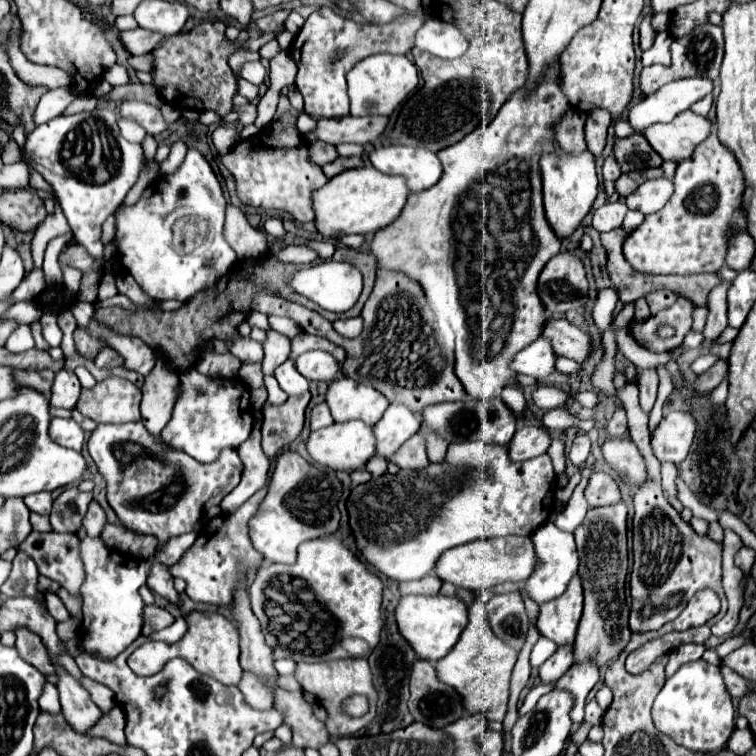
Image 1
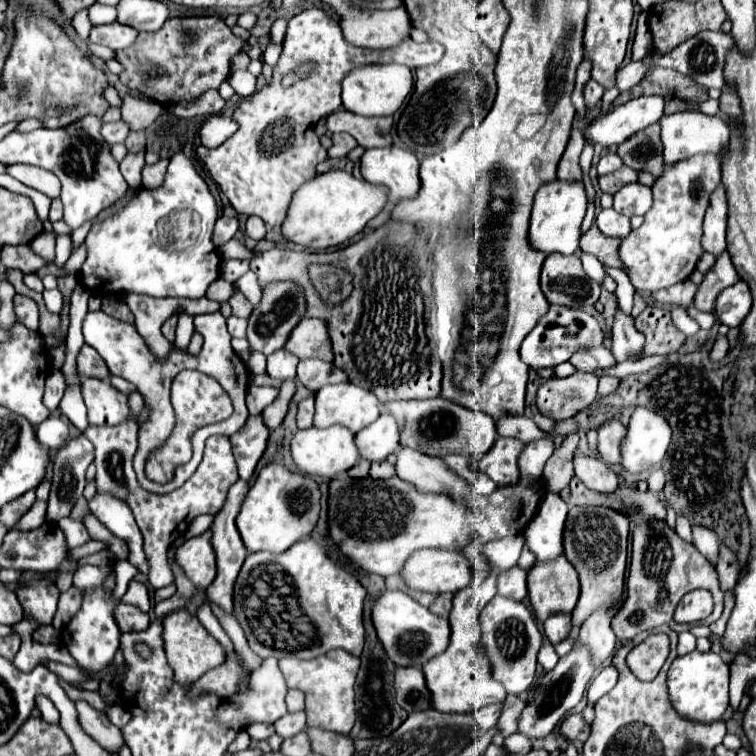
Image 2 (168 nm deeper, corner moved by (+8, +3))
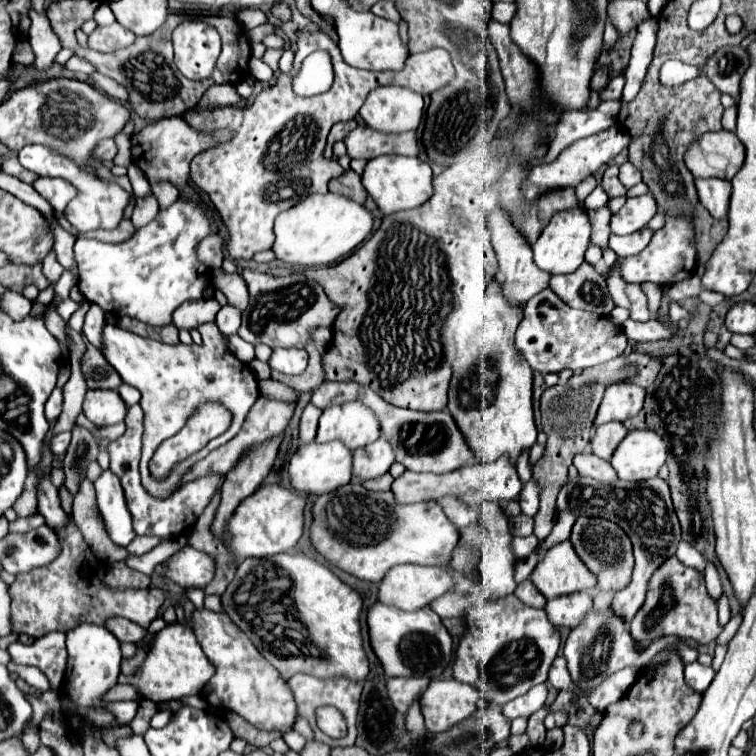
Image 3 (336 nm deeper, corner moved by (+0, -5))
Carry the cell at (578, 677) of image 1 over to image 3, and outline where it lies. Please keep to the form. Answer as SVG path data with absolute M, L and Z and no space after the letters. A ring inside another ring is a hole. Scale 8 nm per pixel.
M581 477L577 483L571 483L559 489L557 509L571 511L575 517L587 515L587 517L609 519L621 525L621 529L633 541L633 551L635 551L633 581L627 585L627 589L621 589L619 593L615 593L611 601L613 613L621 621L625 621L625 625L629 625L645 601L647 581L653 575L653 569L657 569L657 565L661 565L665 557L675 553L677 543L681 539L681 527L671 505L667 481L653 477L649 481L639 481L639 483L615 481L613 485L601 485L599 481L589 481L587 477Z

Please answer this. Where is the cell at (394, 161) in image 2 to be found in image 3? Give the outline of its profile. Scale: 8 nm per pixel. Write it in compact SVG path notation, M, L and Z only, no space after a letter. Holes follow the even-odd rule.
M381 155L367 163L363 173L363 187L377 203L383 215L393 215L397 211L413 209L431 199L431 167L419 157L401 157L401 155Z

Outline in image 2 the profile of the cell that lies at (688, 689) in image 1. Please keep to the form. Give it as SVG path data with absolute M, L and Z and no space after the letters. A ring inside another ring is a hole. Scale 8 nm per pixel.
M687 653L683 657L677 657L671 663L669 677L669 697L673 707L685 717L685 719L697 719L703 723L719 721L725 713L725 707L729 703L729 665L715 653Z

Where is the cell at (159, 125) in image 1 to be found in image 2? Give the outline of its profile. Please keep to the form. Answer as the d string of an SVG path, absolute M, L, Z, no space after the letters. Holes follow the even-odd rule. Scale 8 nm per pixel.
M117 121L117 123L107 123L107 125L103 125L103 127L101 127L101 135L105 137L105 141L107 141L109 145L123 143L127 133L129 133L129 127L127 127L123 121Z

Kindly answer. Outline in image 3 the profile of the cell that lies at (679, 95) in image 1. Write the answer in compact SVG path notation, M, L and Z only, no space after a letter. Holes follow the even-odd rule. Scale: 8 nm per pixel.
M613 125L601 133L595 133L591 137L583 137L579 141L575 141L573 145L569 145L567 149L561 151L561 155L553 161L553 163L543 163L543 165L535 165L529 173L529 179L523 185L523 193L533 199L537 193L543 193L543 189L557 189L557 187L575 187L577 183L581 183L587 175L593 175L601 165L607 165L613 157L617 157L623 149L629 147L629 143L633 141L631 135L625 135L621 125Z

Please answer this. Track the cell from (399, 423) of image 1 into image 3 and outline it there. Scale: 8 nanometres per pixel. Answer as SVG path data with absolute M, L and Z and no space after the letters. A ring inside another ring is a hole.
M379 437L371 445L353 451L353 477L375 479L389 471L395 463L395 453L385 437Z

